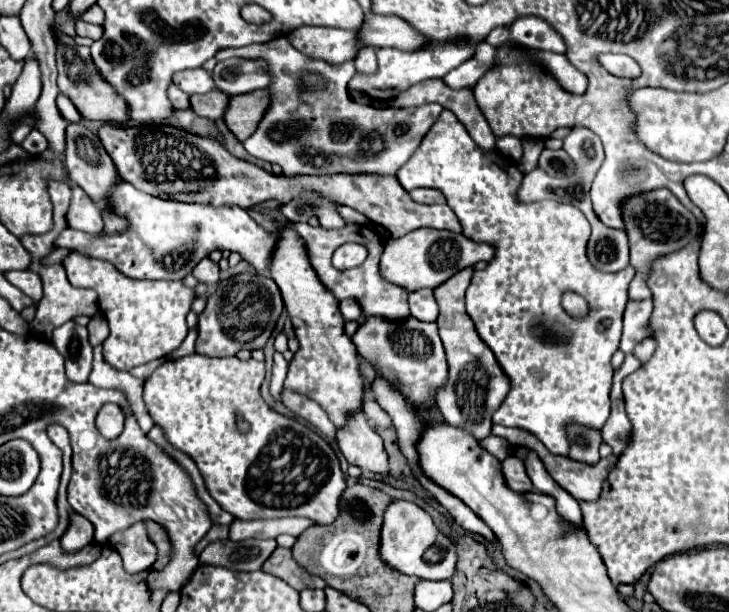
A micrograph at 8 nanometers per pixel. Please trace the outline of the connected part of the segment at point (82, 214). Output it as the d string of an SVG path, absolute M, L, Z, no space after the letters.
M78 186L72 188L72 200L68 208L68 226L82 232L92 232L92 234L102 232L104 228L100 206L92 202L90 196Z

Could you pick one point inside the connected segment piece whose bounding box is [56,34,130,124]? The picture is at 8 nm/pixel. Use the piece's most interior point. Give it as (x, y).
(78, 78)

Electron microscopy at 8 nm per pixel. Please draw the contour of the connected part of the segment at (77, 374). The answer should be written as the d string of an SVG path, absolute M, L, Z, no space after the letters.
M68 320L54 330L52 344L66 360L66 376L72 382L86 382L88 372L92 370L92 346L88 342L86 326Z

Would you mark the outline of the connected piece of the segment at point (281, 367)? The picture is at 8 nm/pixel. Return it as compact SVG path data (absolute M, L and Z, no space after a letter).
M274 352L274 366L272 366L272 382L270 382L270 392L276 400L280 400L280 390L284 386L284 378L286 378L286 368L288 362L284 360L284 356L280 352Z

